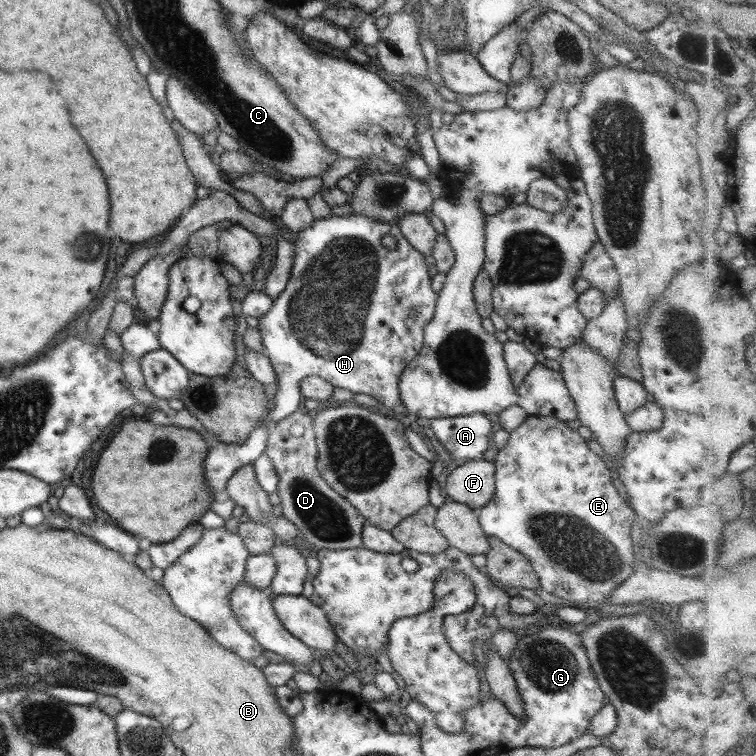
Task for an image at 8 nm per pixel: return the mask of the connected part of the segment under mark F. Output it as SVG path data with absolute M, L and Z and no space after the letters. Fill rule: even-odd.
M483 459L461 464L445 474L446 493L453 502L480 510L492 500L495 491L495 466Z

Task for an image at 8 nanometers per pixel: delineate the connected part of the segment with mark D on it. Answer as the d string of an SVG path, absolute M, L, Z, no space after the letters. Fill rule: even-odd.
M298 411L269 424L265 453L279 477L277 494L282 515L290 520L314 550L353 549L363 546L364 518L340 493L336 493L322 478L317 468L317 445L313 429L313 414Z

